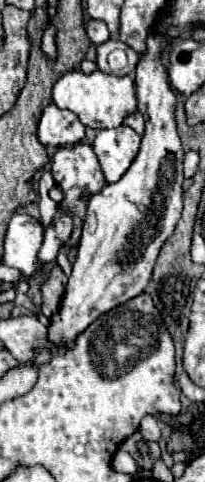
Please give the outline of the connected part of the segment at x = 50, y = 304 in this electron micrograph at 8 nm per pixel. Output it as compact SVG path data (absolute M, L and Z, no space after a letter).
M56 264L48 276L42 280L40 284L40 292L42 292L42 314L48 318L52 316L52 312L56 312L56 304L60 304L60 296L64 294L64 284L66 284L66 274L62 272L62 268Z

